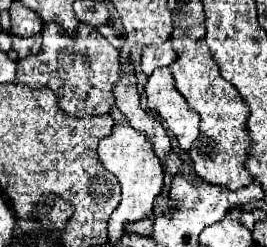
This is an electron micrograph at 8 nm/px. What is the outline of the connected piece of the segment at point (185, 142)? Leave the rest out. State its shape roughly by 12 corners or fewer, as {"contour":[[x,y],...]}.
{"contour":[[170,67],[148,77],[148,107],[180,147],[198,137],[200,115],[174,87]]}

